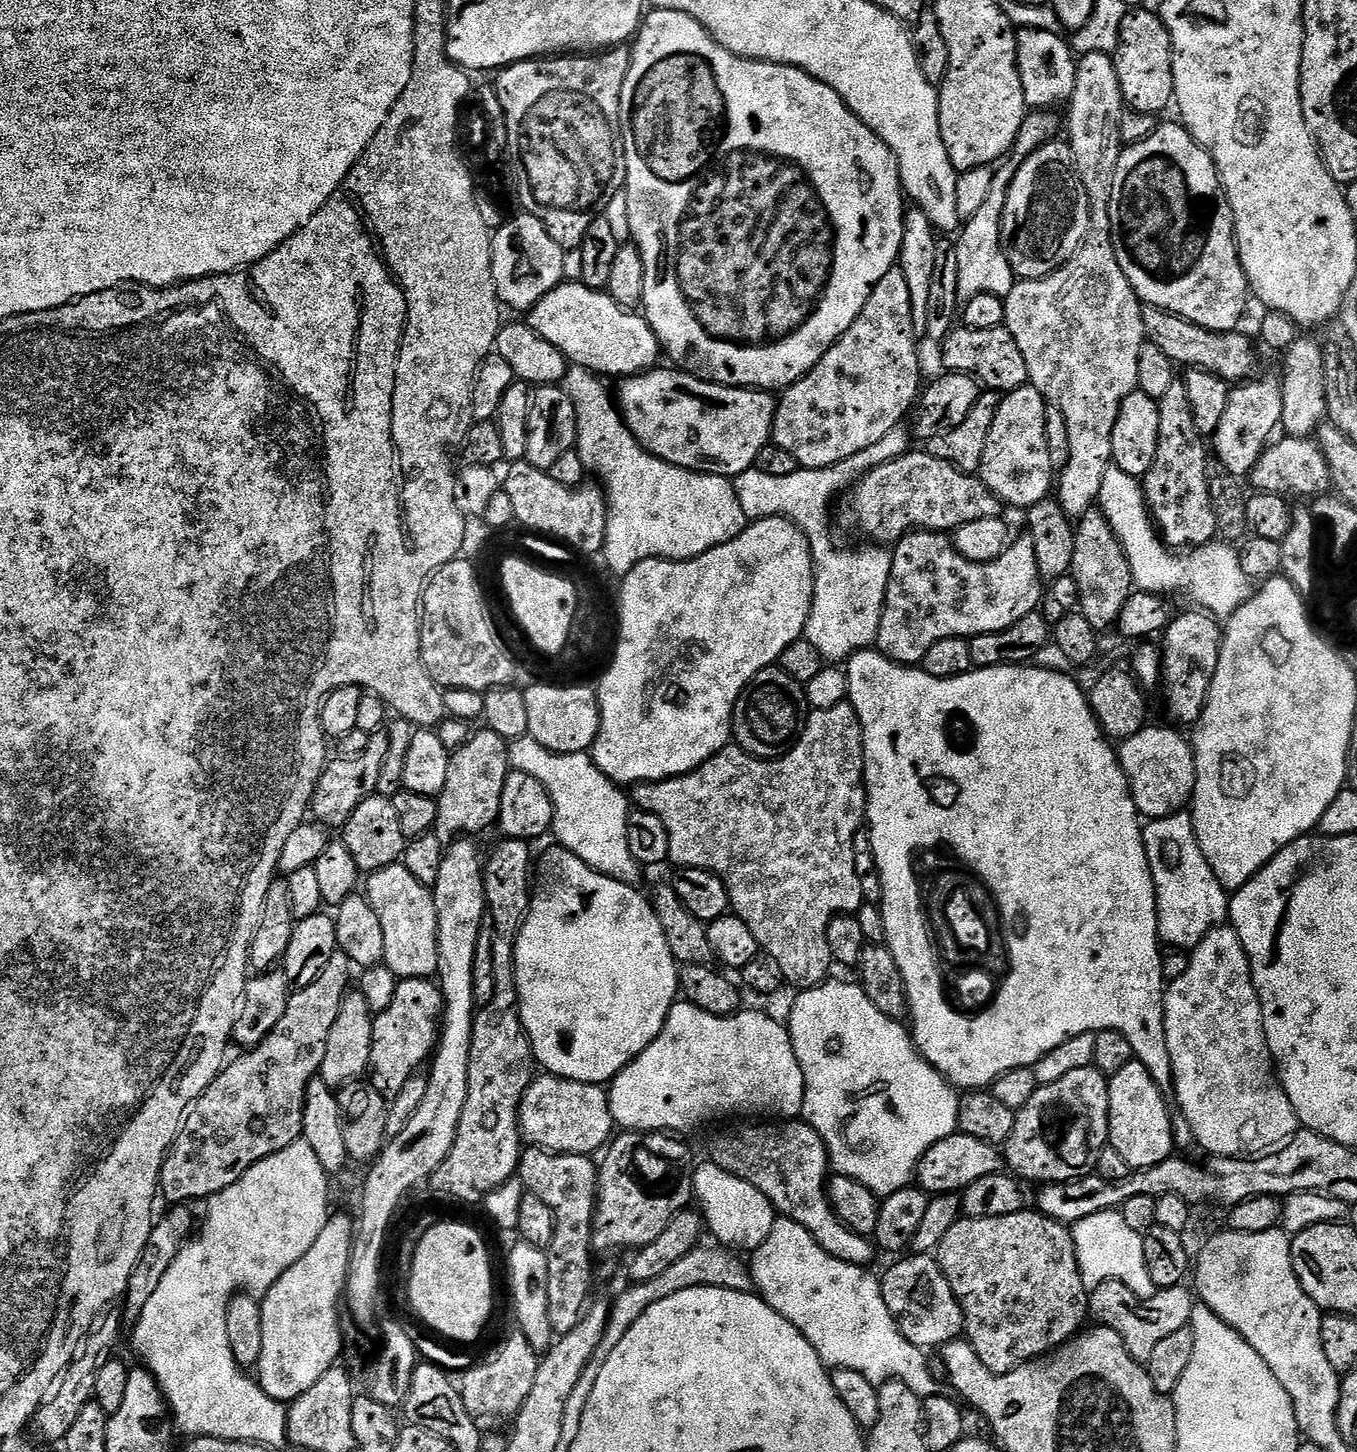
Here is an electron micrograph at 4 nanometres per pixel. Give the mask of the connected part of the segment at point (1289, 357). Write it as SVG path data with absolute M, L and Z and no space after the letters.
M1304 334L1283 353L1282 371L1282 422L1280 428L1294 438L1312 438L1325 423L1326 410L1326 362L1324 348L1315 340L1315 335Z

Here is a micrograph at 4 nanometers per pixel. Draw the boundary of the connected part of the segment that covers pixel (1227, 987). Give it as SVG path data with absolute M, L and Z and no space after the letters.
M1217 926L1202 938L1197 948L1191 949L1189 966L1186 972L1167 985L1164 993L1164 1025L1166 1026L1166 1046L1170 1050L1170 1062L1172 1063L1172 1082L1174 1085L1174 1097L1180 1103L1179 1115L1186 1118L1186 1122L1192 1131L1193 1141L1205 1148L1209 1157L1259 1157L1263 1156L1285 1144L1296 1135L1301 1127L1300 1119L1296 1116L1294 1106L1290 1106L1290 1098L1286 1090L1280 1085L1280 1078L1276 1075L1276 1066L1272 1063L1272 1055L1266 1042L1264 1023L1262 1022L1262 1010L1260 999L1256 993L1256 987L1252 981L1252 967L1248 961L1246 950L1238 938L1238 934L1230 926Z

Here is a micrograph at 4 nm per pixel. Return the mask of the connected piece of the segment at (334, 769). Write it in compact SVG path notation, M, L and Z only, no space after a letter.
M379 730L371 733L366 750L357 756L329 759L324 765L324 773L318 778L318 784L312 795L311 819L316 819L318 823L325 824L328 828L343 829L359 804L368 796L377 795L378 774L382 771L382 762L386 761L386 750L389 749L387 731Z

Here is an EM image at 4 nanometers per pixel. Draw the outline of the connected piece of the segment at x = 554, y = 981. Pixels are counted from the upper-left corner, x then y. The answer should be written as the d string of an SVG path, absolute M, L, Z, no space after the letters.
M551 846L544 853L539 853L534 864L534 892L528 901L528 913L524 919L524 931L516 943L516 993L520 999L520 1020L524 1023L524 1032L532 1044L532 1055L535 1063L540 1064L545 1073L560 1076L566 1080L577 1080L578 1083L607 1085L619 1072L646 1046L658 1038L673 1004L678 1000L680 977L675 958L670 954L670 946L666 946L666 934L662 934L662 922L658 922L658 914L652 908L652 901L643 896L636 888L623 884L616 876L598 874L582 858L570 854L570 850L559 846Z

